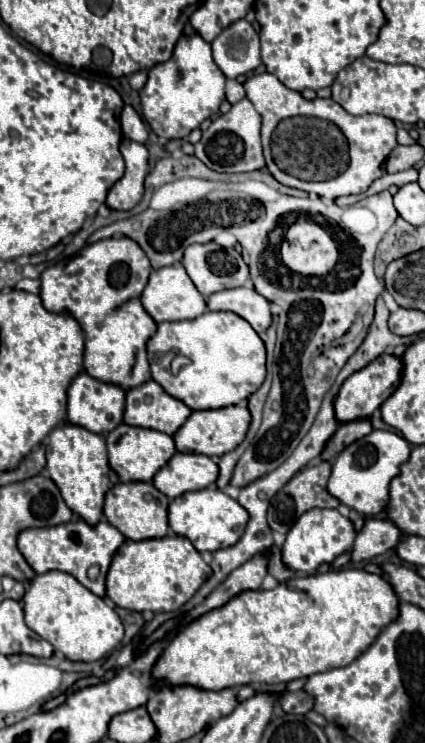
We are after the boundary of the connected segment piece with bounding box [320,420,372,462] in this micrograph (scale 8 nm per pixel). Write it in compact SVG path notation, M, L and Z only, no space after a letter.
M354 420L354 422L346 422L346 424L340 424L336 434L328 440L328 444L324 446L320 458L322 460L332 460L334 454L342 452L346 446L350 446L352 442L364 438L366 434L372 432L372 426L370 426L370 420Z

